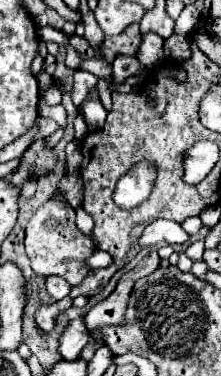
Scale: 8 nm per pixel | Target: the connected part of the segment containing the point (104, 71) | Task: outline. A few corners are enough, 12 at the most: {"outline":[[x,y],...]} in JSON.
{"outline":[[86,59],[78,69],[112,83],[112,67],[102,59]]}

